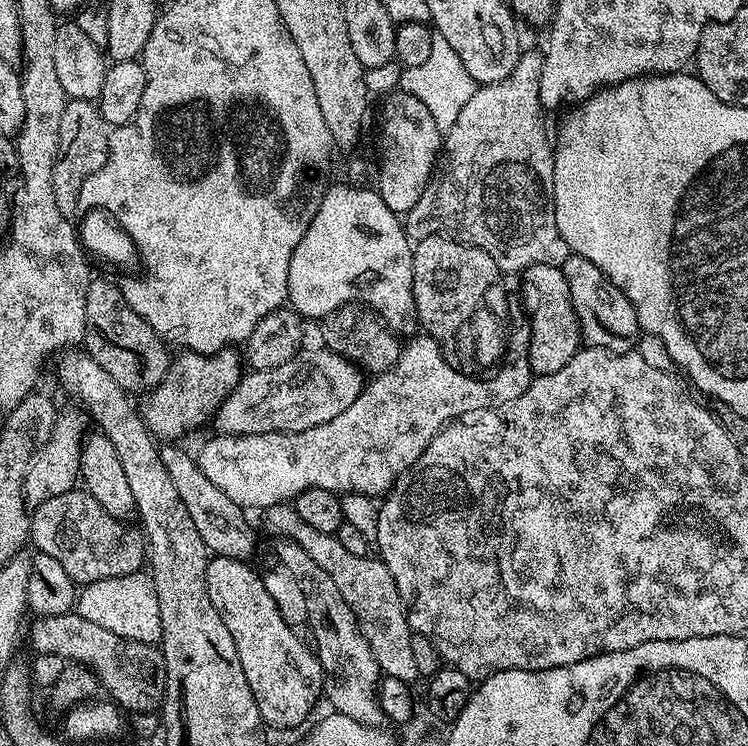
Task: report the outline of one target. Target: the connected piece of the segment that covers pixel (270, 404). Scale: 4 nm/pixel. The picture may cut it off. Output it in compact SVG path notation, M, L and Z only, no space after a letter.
M323 346L312 348L309 352L301 350L288 362L274 366L273 369L252 370L241 375L238 386L234 386L234 390L225 398L222 406L216 409L215 431L226 436L257 436L275 432L310 430L322 422L330 422L330 418L338 418L342 410L354 406L354 398L358 398L365 383L365 373L350 363L345 356L340 356L337 352L332 352Z

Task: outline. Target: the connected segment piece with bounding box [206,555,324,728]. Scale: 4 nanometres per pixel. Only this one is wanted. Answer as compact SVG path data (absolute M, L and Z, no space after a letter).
M213 555L206 570L210 602L214 602L214 610L234 638L238 662L242 662L242 674L250 682L261 721L267 727L296 728L307 718L316 699L321 699L322 666L315 651L300 641L301 633L283 621L278 606L266 592L261 573L251 566L243 560Z

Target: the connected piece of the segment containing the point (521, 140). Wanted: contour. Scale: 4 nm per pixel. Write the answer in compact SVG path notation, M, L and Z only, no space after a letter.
M528 49L521 53L509 79L483 84L470 99L457 121L443 135L441 151L424 193L404 216L405 232L411 241L449 235L485 250L501 273L523 273L534 265L562 266L570 254L554 218L554 146L548 138L546 109L541 105L543 53Z

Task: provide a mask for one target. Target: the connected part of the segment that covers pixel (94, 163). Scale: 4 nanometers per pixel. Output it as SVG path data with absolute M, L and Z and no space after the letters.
M68 100L62 110L62 126L58 126L60 143L56 146L54 162L54 202L64 216L71 217L78 206L78 194L82 194L82 182L90 178L106 164L108 138L99 107L91 100Z

